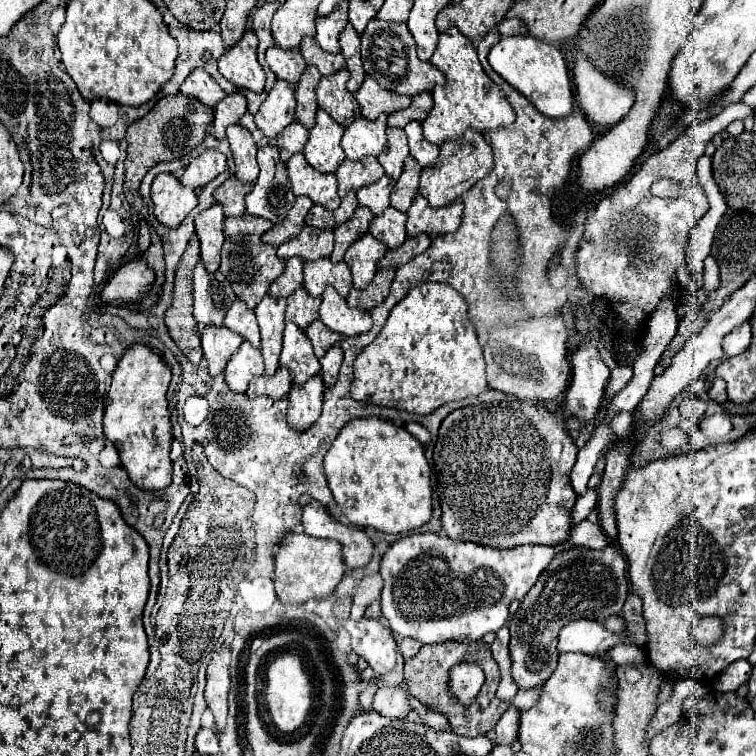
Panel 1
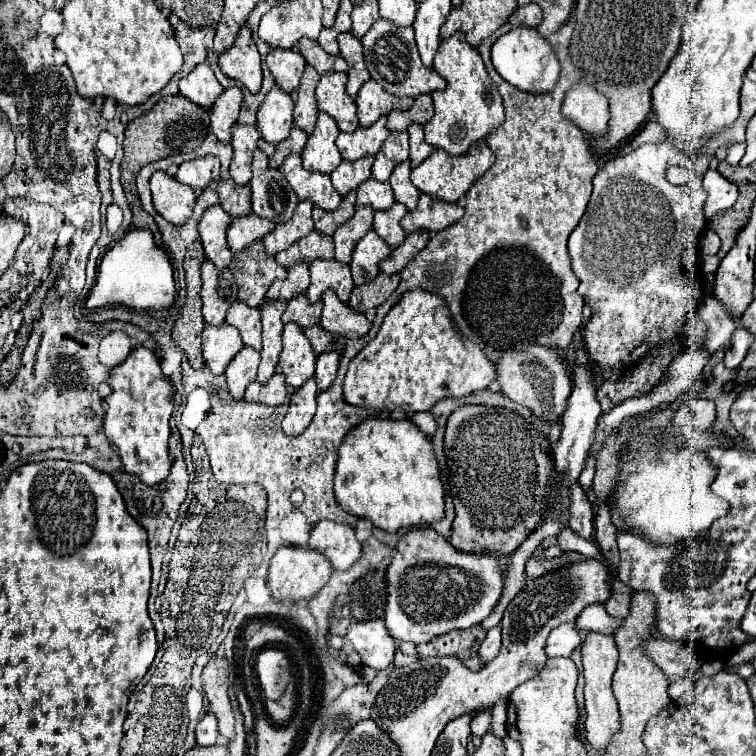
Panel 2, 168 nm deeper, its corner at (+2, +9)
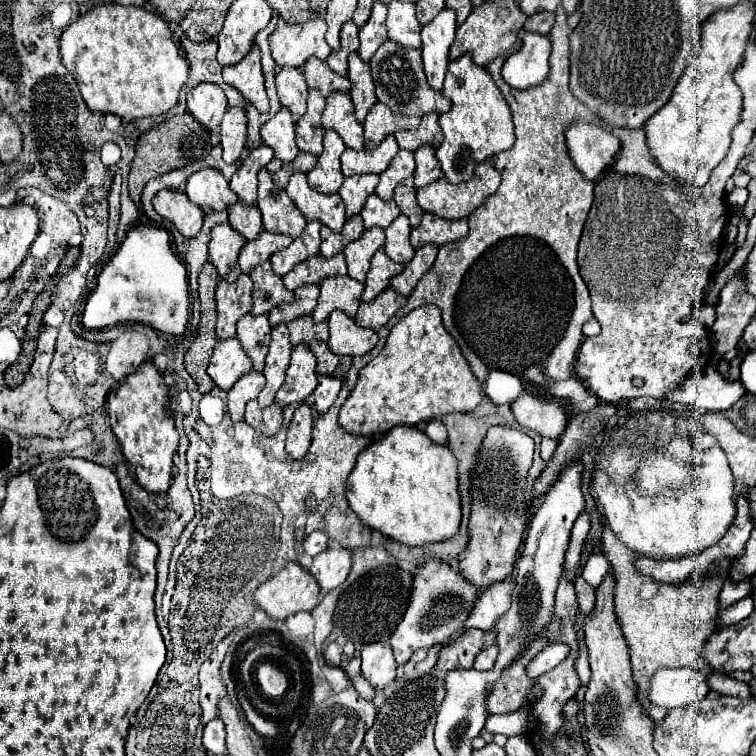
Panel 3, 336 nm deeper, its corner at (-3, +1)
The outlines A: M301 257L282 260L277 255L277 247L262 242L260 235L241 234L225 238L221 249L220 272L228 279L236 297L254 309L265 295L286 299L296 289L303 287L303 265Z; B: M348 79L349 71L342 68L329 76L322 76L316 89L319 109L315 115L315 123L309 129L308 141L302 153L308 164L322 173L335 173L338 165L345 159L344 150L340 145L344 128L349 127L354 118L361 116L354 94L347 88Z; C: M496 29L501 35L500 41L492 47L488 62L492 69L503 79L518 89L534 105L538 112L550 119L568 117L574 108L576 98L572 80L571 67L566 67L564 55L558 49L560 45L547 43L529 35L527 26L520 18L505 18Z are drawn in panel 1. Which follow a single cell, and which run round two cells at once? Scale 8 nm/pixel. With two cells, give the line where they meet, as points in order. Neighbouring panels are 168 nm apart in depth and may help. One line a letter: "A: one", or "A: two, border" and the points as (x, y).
A: two, border (285, 260), (283, 271), (269, 285), (269, 293)
B: two, border (319, 109), (325, 110), (344, 127)
C: two, border (528, 34), (514, 35), (501, 37)

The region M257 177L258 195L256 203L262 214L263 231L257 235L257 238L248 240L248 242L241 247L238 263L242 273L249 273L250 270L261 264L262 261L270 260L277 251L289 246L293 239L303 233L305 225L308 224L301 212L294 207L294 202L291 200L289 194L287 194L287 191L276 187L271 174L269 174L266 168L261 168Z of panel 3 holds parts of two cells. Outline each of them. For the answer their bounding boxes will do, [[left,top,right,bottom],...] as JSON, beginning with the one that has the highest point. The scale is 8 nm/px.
[[257,168,307,238],[238,229,293,273]]

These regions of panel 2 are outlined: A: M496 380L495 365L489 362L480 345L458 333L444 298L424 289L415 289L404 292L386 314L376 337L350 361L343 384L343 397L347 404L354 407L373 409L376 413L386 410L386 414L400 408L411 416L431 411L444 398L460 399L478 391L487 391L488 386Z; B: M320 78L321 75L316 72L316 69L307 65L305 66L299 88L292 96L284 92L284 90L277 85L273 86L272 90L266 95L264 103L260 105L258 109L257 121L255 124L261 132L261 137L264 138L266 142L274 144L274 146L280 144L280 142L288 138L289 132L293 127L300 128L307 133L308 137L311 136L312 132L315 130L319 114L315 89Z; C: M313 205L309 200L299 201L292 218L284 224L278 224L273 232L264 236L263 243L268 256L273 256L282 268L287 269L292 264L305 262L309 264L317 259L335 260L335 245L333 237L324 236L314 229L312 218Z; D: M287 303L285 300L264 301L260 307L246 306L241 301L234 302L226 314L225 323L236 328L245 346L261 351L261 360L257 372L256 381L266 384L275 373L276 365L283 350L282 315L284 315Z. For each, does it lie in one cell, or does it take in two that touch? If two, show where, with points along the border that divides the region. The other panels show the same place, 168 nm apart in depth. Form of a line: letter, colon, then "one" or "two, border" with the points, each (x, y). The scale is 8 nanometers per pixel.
A: one
B: two, border (292, 96), (294, 104), (292, 111), (293, 126)
C: two, border (314, 229), (297, 242), (279, 251), (276, 256)
D: two, border (259, 307), (261, 329), (261, 350)

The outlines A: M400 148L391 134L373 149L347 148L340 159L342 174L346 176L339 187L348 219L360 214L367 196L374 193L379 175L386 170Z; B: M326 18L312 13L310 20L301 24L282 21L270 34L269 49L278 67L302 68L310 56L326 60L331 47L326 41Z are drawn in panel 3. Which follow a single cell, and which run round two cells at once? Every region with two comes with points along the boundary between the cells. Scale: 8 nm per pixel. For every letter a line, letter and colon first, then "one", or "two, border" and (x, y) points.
A: two, border (377, 175), (371, 172), (353, 174), (346, 177)
B: one

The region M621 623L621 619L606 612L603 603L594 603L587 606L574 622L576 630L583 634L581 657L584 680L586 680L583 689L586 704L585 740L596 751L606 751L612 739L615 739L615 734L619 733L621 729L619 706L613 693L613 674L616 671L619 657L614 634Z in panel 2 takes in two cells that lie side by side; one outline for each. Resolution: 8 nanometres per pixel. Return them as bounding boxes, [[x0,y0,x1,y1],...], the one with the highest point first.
[[574,603,621,635],[581,631,621,751]]

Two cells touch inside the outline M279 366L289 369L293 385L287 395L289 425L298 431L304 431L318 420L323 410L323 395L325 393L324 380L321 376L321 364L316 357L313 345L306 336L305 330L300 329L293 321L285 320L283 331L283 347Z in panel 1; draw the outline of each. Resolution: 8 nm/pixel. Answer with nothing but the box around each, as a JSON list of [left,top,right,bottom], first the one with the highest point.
[[279,320,321,385],[287,375,324,431]]

